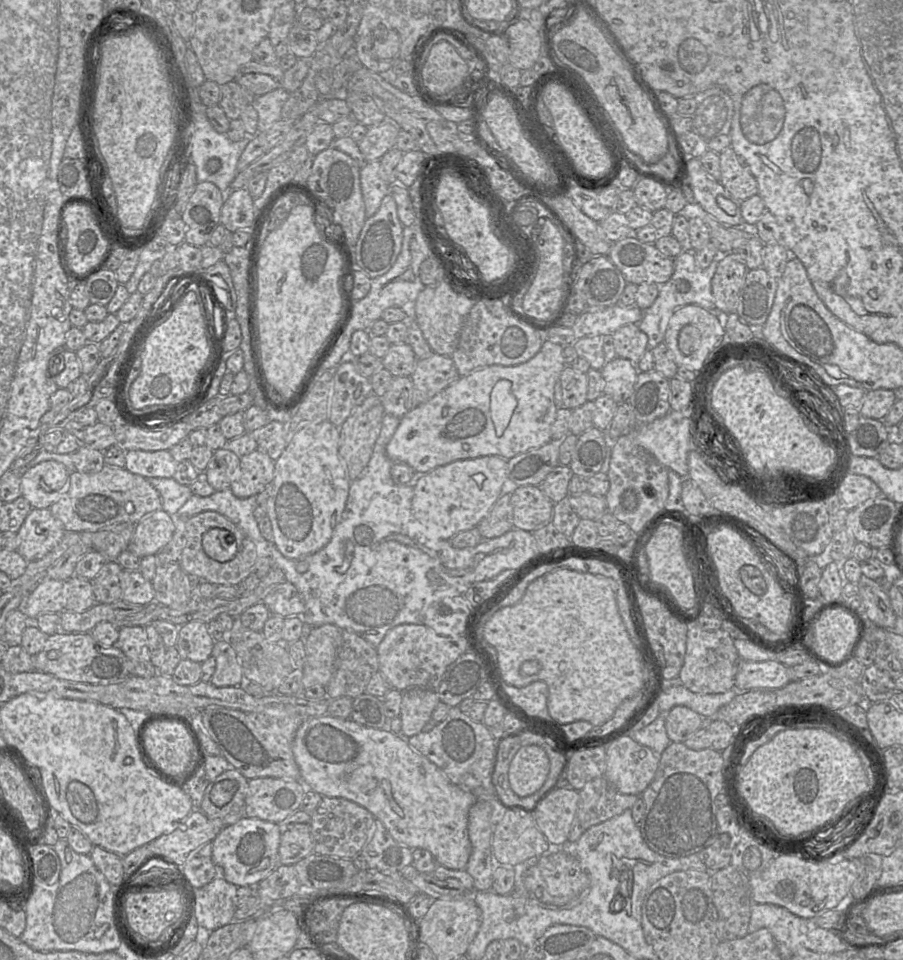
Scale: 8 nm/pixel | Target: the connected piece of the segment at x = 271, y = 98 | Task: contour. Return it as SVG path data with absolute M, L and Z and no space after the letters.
M283 87L266 94L255 96L251 105L258 114L257 129L265 133L278 120L281 119L282 107L289 98L290 93Z

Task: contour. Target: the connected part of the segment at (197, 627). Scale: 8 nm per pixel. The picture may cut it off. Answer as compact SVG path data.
M191 621L179 627L175 648L182 659L201 664L212 656L214 644L206 623Z

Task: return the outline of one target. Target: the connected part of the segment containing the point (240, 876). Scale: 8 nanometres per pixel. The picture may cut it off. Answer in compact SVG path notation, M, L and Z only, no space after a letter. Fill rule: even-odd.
M246 816L222 828L212 841L212 861L218 875L237 887L257 885L279 866L281 835L278 824Z

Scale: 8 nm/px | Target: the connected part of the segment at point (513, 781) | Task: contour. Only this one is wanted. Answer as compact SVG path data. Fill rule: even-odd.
M534 744L523 746L510 762L509 787L519 797L532 795L544 785L549 768L549 758L542 747Z

